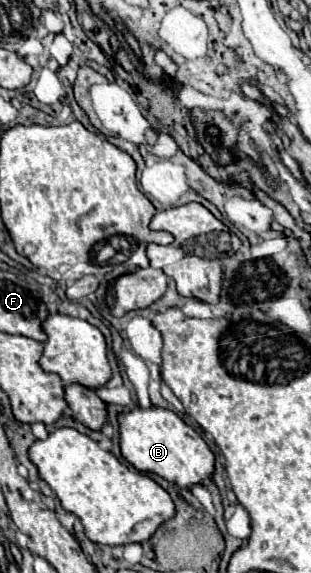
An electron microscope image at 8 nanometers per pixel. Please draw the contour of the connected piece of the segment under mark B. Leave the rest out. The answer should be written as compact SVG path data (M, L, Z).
M134 407L118 413L118 441L122 457L142 473L156 473L178 487L188 489L194 483L210 479L214 471L214 455L204 439L188 427L174 411L162 407Z

